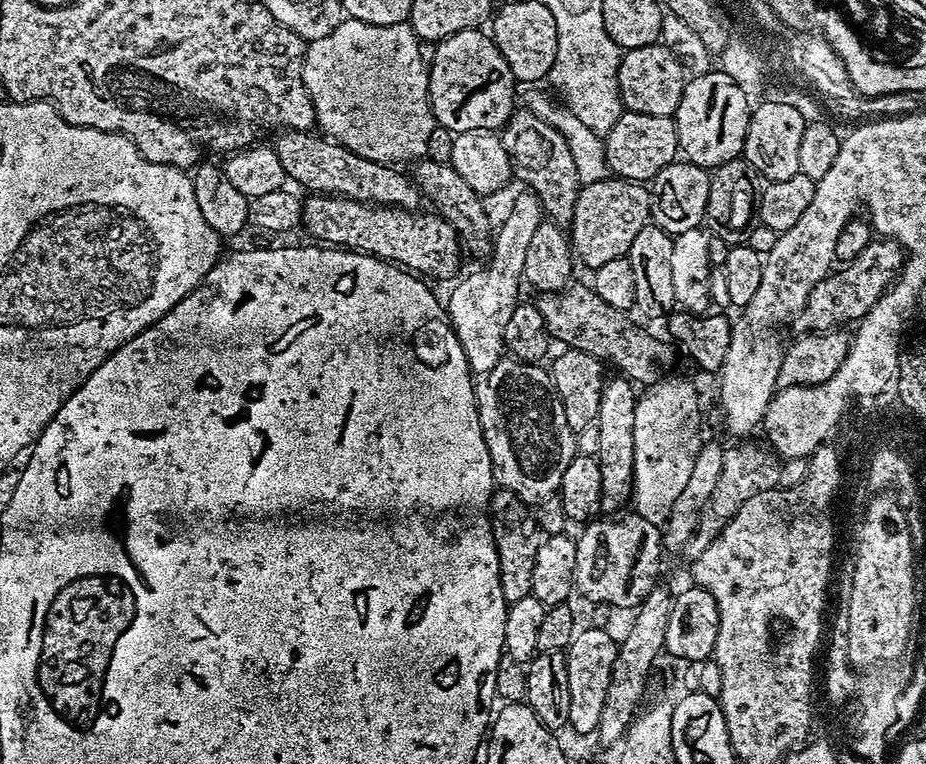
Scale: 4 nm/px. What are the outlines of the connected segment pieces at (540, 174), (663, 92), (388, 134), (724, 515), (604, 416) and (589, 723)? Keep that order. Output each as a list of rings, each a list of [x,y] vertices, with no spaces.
[[[517,110],[504,125],[502,139],[512,163],[513,177],[520,179],[521,185],[537,196],[543,215],[561,226],[571,225],[574,202],[578,202],[582,185],[567,138],[537,115]]]
[[[657,42],[648,46],[625,51],[620,57],[618,66],[618,86],[620,100],[625,109],[638,114],[675,117],[678,102],[682,102],[686,75],[680,60],[664,45]]]
[[[351,18],[343,20],[326,38],[311,41],[304,54],[304,85],[316,111],[319,131],[362,158],[412,162],[426,157],[426,138],[430,138],[434,121],[428,104],[428,64],[420,48],[422,41],[407,22],[378,26]]]
[[[742,440],[734,442],[736,444],[728,446],[723,454],[722,471],[718,476],[717,485],[714,486],[713,493],[707,498],[706,503],[699,511],[698,526],[691,539],[684,545],[682,552],[686,554],[687,561],[698,559],[720,536],[721,530],[729,524],[731,518],[745,505],[755,494],[765,493],[777,487],[780,482],[781,459],[772,447],[766,444],[762,446]]]
[[[623,374],[605,383],[600,395],[600,409],[595,422],[599,429],[599,449],[595,454],[601,470],[601,494],[599,507],[608,512],[619,513],[624,503],[632,500],[632,479],[634,478],[634,410],[638,392],[633,381]]]
[[[582,627],[575,633],[572,637],[572,640],[569,642],[566,649],[566,678],[570,682],[570,714],[568,715],[568,728],[571,731],[576,731],[580,736],[589,736],[591,737],[596,731],[598,726],[598,718],[602,718],[602,705],[606,703],[606,690],[610,690],[610,674],[614,670],[614,658],[616,657],[616,650],[618,647],[617,637],[614,635],[611,636],[604,628],[584,628]]]

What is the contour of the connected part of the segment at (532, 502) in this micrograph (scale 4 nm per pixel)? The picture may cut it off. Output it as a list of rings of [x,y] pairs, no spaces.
[[[503,358],[475,385],[478,422],[482,426],[486,450],[490,454],[493,481],[499,487],[518,494],[518,498],[530,506],[536,506],[539,500],[548,500],[551,496],[553,499],[559,493],[560,476],[577,455],[577,433],[566,422],[562,402],[554,390],[552,373],[547,367],[540,367],[544,366],[527,360]]]

